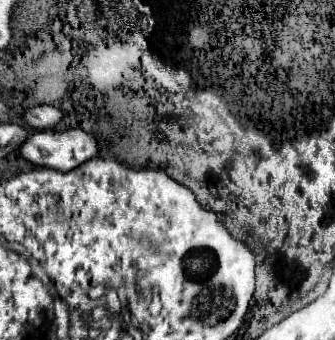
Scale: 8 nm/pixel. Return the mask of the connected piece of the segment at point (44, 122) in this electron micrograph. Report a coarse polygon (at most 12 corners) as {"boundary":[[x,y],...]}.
{"boundary":[[37,105],[25,121],[39,131],[55,129],[63,111],[53,105]]}

